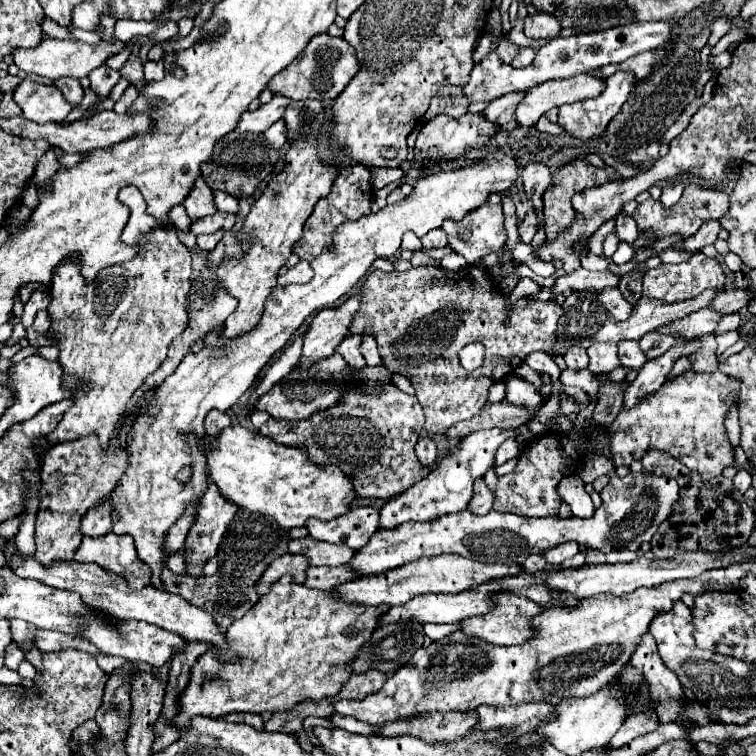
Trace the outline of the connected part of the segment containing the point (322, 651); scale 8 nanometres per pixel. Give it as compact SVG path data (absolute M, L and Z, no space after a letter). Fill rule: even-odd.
M284 575L272 589L238 621L230 625L226 631L228 651L212 653L206 651L198 663L192 667L190 683L180 697L178 715L174 725L180 729L188 729L188 721L194 715L206 715L218 719L226 713L246 711L246 713L264 713L264 711L286 711L296 707L306 699L320 701L324 697L334 697L340 693L342 685L352 675L350 661L356 657L360 647L372 637L372 633L380 627L380 617L388 611L386 605L354 605L344 603L338 593L308 589L306 585L296 585L292 575ZM232 659L240 659L238 663L230 663Z

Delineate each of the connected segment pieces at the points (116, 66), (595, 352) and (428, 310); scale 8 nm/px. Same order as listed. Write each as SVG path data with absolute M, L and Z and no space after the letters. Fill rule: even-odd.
M126 44L126 47L124 48L124 50L122 50L117 55L114 55L114 56L108 58L106 60L105 65L114 70L120 71L123 64L127 61L129 55L130 55L130 48L128 47L128 44Z
M596 343L588 349L588 355L590 355L590 365L588 369L594 373L594 375L600 375L600 373L610 373L614 367L620 365L620 359L618 359L618 347L612 345L612 343Z
M412 267L406 273L372 271L366 283L360 287L360 297L362 301L352 319L352 331L374 331L384 367L390 373L398 373L410 379L412 387L416 389L416 397L424 409L424 427L430 435L444 433L456 421L472 419L488 401L488 389L494 383L502 381L514 367L522 365L530 353L548 351L552 347L552 341L556 341L556 325L563 315L563 309L550 301L528 303L526 299L520 299L514 309L506 309L506 295L492 295L492 277L486 269L478 267L466 267L462 271L446 271L438 267ZM474 341L482 343L486 349L484 365L474 371L464 371L464 367L456 361L456 351Z

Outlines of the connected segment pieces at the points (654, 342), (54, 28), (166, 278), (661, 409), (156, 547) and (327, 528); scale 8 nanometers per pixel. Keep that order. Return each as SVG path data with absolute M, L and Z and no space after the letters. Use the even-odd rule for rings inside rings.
M652 331L640 339L640 349L646 353L648 359L654 359L654 357L660 357L662 353L666 353L678 341L686 341L686 339L680 339L680 337L674 337L668 333L654 333Z
M51 19L42 20L42 31L50 38L67 39L69 38L69 29L59 26Z
M136 187L120 189L120 201L130 207L130 221L124 227L122 241L124 243L148 243L140 247L140 253L122 265L112 265L102 269L98 277L86 285L84 277L80 277L80 263L66 261L60 269L56 269L52 279L52 301L48 305L48 315L52 319L52 339L58 341L58 363L64 371L64 389L72 391L74 405L64 413L62 421L56 425L52 433L48 433L48 441L52 445L76 441L90 433L98 435L98 441L104 449L108 449L110 437L116 431L120 417L128 411L128 401L138 387L142 387L144 379L154 373L162 361L166 359L168 345L174 337L178 337L188 321L186 311L186 295L190 289L190 271L192 259L190 251L178 241L176 229L164 229L154 217L146 213L146 201Z
M686 371L674 381L664 383L660 393L644 397L644 401L640 401L632 411L622 409L620 421L614 421L608 429L614 465L630 465L636 459L642 459L646 449L652 445L668 451L690 469L698 469L706 481L722 475L726 467L734 465L734 447L728 439L724 421L730 407L738 403L738 393L740 381L720 371L700 375Z
M498 149L482 161L472 161L460 169L442 171L442 173L430 175L426 179L418 179L414 185L414 191L406 199L402 199L394 205L386 205L378 213L370 213L358 221L342 223L336 229L336 233L332 235L332 249L320 253L310 263L314 277L306 285L286 285L284 287L277 285L273 289L266 300L266 305L264 305L264 315L260 319L260 325L256 325L248 333L242 333L232 339L224 337L224 327L218 327L212 333L208 333L208 337L204 339L204 349L200 353L188 353L182 359L178 369L156 389L154 403L160 405L158 413L144 411L136 419L134 433L130 435L130 445L128 445L128 461L130 463L128 463L118 487L112 491L112 507L114 507L112 531L130 535L134 539L138 557L142 561L146 561L152 569L152 585L154 587L160 583L158 577L160 577L160 571L166 561L166 555L164 555L166 531L170 529L170 525L174 525L174 521L178 521L180 513L184 513L188 503L194 501L200 493L204 493L204 489L208 487L206 465L204 465L206 463L206 459L204 459L206 457L204 455L204 449L206 449L206 445L204 445L204 417L208 415L208 411L212 411L212 409L228 411L230 407L234 407L240 401L240 397L254 385L254 377L262 371L262 367L270 361L270 357L288 345L288 339L294 335L294 331L298 331L310 315L318 313L320 309L332 307L336 303L336 299L346 295L366 275L366 271L372 267L372 263L376 259L394 257L394 253L400 249L402 235L406 231L414 231L416 237L424 237L430 229L442 227L442 223L446 219L460 221L460 219L464 219L466 213L484 205L492 193L504 193L516 181L516 177L518 177L518 167L516 167L514 157L504 153L502 149ZM184 465L192 465L192 481L188 485L180 485L176 481L176 473Z
M354 507L344 517L332 521L312 519L306 527L318 541L362 549L380 529L380 513L374 507Z

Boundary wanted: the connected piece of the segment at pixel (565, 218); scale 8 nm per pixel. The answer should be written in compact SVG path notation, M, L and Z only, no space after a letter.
M574 159L572 163L560 167L552 175L552 183L544 193L544 217L546 217L546 235L556 237L558 231L568 229L576 219L572 209L572 195L586 187L596 187L606 183L606 171L598 169L584 159Z

